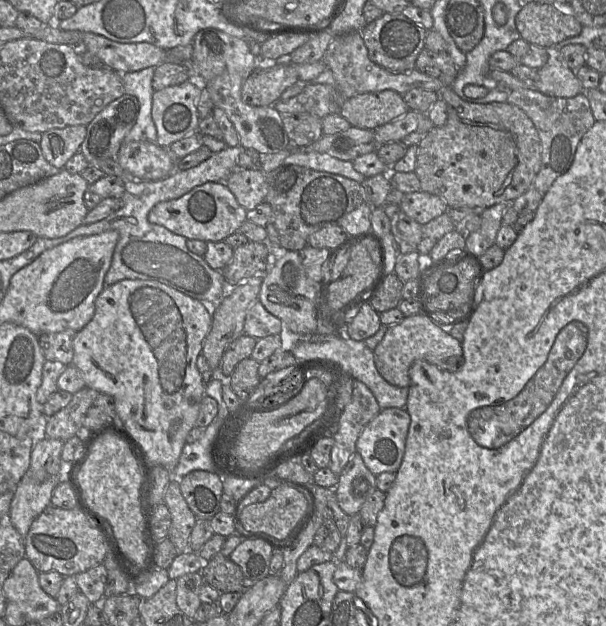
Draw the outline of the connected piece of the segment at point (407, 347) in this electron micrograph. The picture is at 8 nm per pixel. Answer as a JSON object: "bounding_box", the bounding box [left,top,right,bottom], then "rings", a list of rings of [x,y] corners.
{"bounding_box":[373,313,464,387],"rings":[[[423,313],[404,317],[400,323],[389,326],[373,353],[378,372],[388,383],[398,387],[410,386],[409,368],[416,360],[425,360],[448,372],[457,372],[464,364],[461,343]]]}

